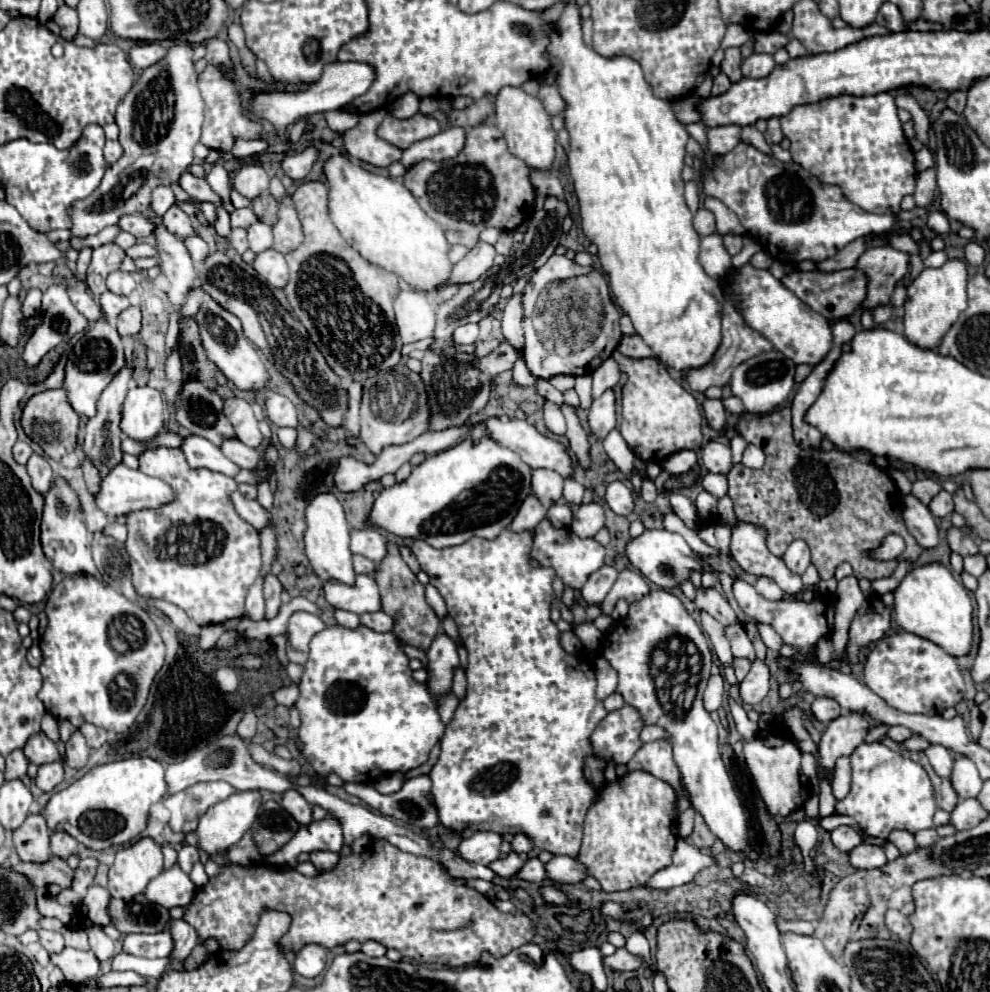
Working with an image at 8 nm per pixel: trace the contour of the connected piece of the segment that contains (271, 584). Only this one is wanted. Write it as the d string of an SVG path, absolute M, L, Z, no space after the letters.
M267 574L263 582L263 596L265 596L265 606L267 606L267 618L273 618L281 606L281 582L277 576Z

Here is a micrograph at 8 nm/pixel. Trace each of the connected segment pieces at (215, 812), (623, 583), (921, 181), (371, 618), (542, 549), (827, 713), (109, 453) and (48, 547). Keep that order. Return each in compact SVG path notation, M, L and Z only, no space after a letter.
M247 790L247 792L237 792L233 794L231 798L219 802L219 806L211 806L211 810L207 810L207 814L201 816L199 820L199 826L197 826L197 846L199 850L203 850L205 854L209 856L215 856L215 854L225 854L231 846L235 846L243 834L251 828L253 820L255 820L255 814L261 806L261 794L257 790Z
M623 570L623 572L619 572L619 578L613 584L613 588L607 594L607 598L601 602L601 614L611 614L615 604L617 604L617 600L621 600L621 598L627 600L629 604L633 604L639 598L643 598L647 592L649 592L647 580L639 572Z
M927 168L917 174L917 188L915 188L915 202L917 206L927 206L935 196L935 168Z
M383 610L375 614L361 614L361 624L375 630L375 632L391 632L393 630L393 618L385 614Z
M547 518L539 522L539 526L533 532L533 548L531 556L541 564L549 566L557 572L557 576L565 582L565 586L573 590L581 590L587 578L597 572L605 562L605 548L595 538L579 538L569 528L557 528Z
M815 698L815 702L811 704L811 712L815 714L815 718L819 722L825 722L829 724L831 720L835 720L839 714L841 714L841 708L835 700L831 698Z
M123 368L111 382L111 386L107 386L107 390L101 394L99 398L99 410L97 410L97 416L89 420L89 424L85 426L85 438L83 438L83 452L85 452L85 458L93 462L93 466L97 468L99 472L99 478L105 478L105 474L121 464L123 460L123 452L121 452L121 440L123 440L123 432L119 428L119 422L121 422L121 410L123 410L123 400L127 396L127 390L129 390L129 378L131 378L131 370L129 368Z
M55 476L51 488L45 494L45 508L43 508L43 522L41 522L43 552L47 554L47 558L51 558L57 572L65 572L65 574L81 574L83 572L105 584L103 576L99 574L99 570L93 564L91 534L87 530L85 520L79 516L79 512L81 512L81 504L79 504L77 492L69 486L69 482L65 478Z

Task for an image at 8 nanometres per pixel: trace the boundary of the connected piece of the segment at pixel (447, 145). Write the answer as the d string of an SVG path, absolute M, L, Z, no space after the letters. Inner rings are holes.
M453 126L439 132L437 136L415 142L411 148L403 152L399 162L403 162L405 168L415 166L421 160L441 162L447 158L455 158L463 150L463 146L465 146L465 130L459 126Z

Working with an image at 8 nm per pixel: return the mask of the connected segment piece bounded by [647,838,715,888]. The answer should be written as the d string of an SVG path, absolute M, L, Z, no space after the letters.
M681 840L677 842L677 848L673 852L673 864L659 870L651 882L647 882L649 888L673 888L683 886L695 878L695 874L707 866L713 866L715 858L711 854L703 854L697 846L691 846L689 842Z

